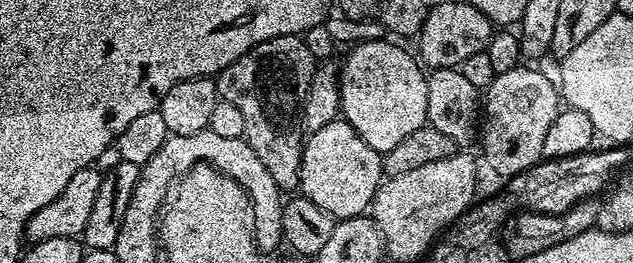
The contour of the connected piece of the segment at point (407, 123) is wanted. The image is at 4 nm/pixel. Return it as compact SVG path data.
M364 42L349 52L344 71L338 74L343 121L351 124L354 132L381 156L428 122L429 75L413 55L412 58L392 42Z

